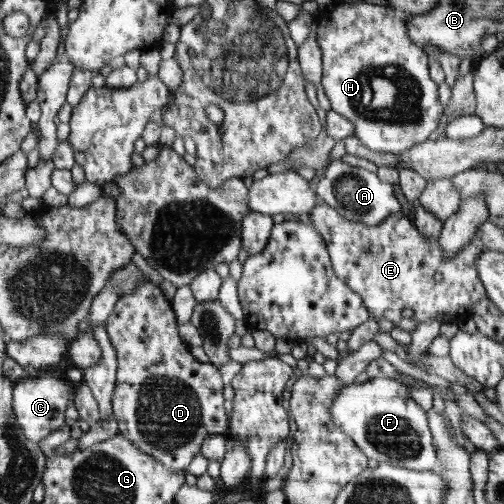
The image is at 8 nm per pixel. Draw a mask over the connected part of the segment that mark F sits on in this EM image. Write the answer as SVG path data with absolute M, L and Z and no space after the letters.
M377 377L342 387L330 407L330 416L367 457L380 464L403 466L413 471L432 471L438 467L428 412L410 398L406 384L399 380Z

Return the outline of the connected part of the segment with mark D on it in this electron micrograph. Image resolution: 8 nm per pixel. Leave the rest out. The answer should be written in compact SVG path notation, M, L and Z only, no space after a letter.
M150 281L138 283L130 294L122 294L105 323L118 359L112 410L118 417L119 434L169 469L187 472L191 460L201 453L202 443L216 433L212 430L224 430L228 434L228 414L222 408L224 396L218 368L194 358L178 334L172 304L162 289Z

